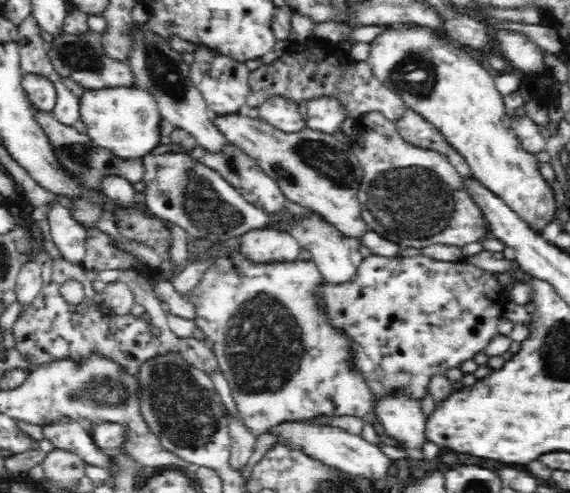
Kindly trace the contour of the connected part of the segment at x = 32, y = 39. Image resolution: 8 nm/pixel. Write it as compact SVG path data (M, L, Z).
M30 17L18 24L20 37L20 65L25 74L36 74L49 79L55 73L40 36L40 28Z

